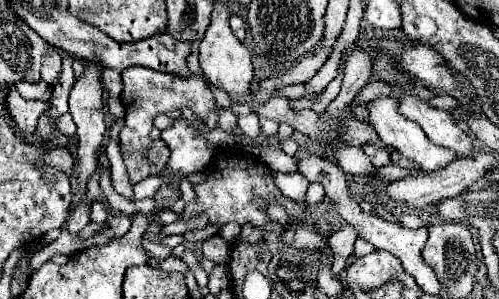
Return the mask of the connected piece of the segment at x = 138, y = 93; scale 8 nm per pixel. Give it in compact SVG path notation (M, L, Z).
M132 66L122 72L124 80L124 92L122 92L122 104L126 106L126 124L120 132L120 146L122 146L122 158L128 168L128 176L132 184L138 184L150 174L150 167L146 163L146 152L152 144L150 140L150 130L152 122L160 112L170 112L170 110L180 110L182 106L188 106L194 110L198 116L208 116L208 112L214 106L214 96L202 76L174 76L174 74L162 74L162 72L152 72L150 68L142 66Z

